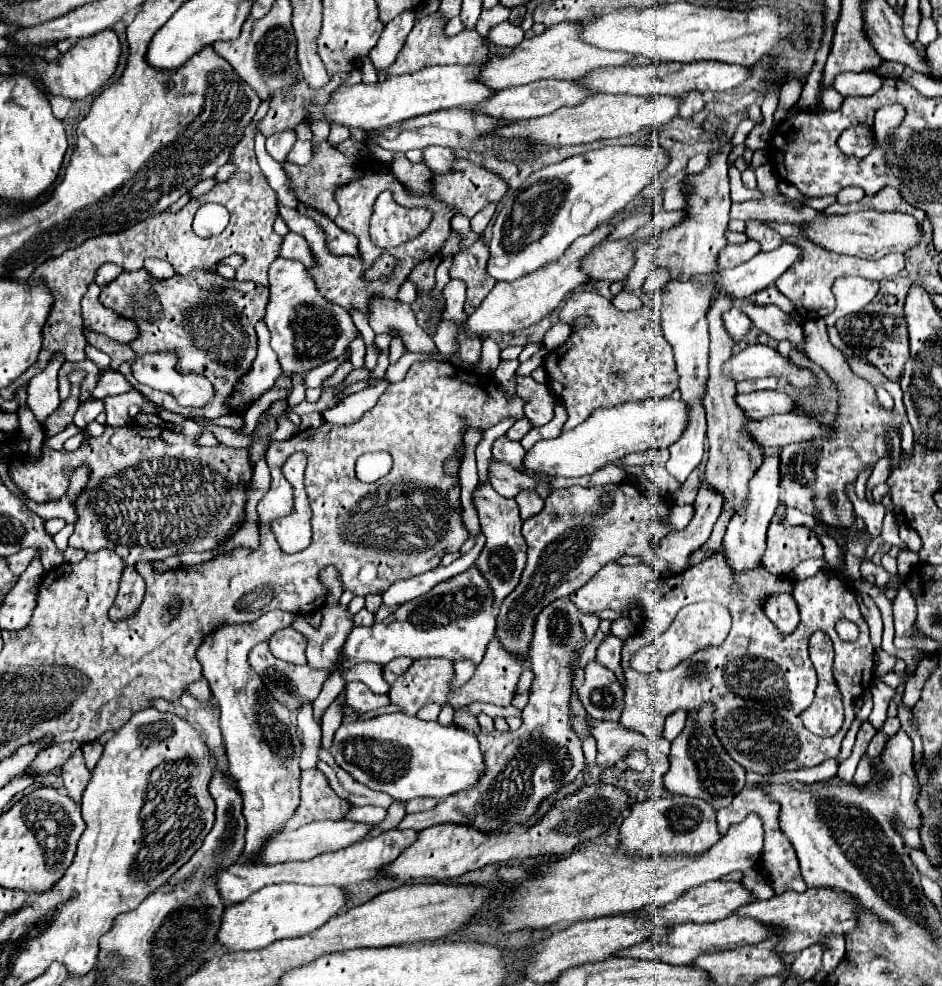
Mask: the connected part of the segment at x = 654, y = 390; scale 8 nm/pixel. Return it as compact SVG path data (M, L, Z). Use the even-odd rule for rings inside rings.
M575 291L567 297L565 305L559 311L561 323L573 325L573 313L583 313L593 319L593 325L581 331L575 331L569 335L565 345L561 349L555 349L545 359L545 371L547 371L547 385L555 393L555 397L565 405L567 409L567 421L563 425L563 431L575 429L581 421L593 413L593 409L607 409L613 405L623 405L629 401L643 401L643 399L661 399L671 397L671 393L677 389L677 369L675 369L675 357L673 347L667 343L661 327L661 315L655 313L649 307L641 307L637 311L619 311L613 307L611 301L601 297L599 293L591 291ZM621 369L621 381L613 377Z

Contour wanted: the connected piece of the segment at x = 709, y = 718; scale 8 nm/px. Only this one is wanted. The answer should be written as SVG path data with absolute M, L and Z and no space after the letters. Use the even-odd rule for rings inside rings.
M705 703L687 715L685 729L673 739L669 755L671 763L663 775L663 785L671 793L701 797L715 809L721 809L727 807L731 799L745 787L745 769L733 761L713 729L713 703Z

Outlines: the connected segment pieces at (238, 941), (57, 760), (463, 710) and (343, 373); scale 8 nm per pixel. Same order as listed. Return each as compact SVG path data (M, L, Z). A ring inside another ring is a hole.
M267 885L249 897L249 901L229 905L221 919L217 943L233 951L263 949L277 939L301 937L325 925L331 917L347 907L347 893L339 887L307 887L307 885Z
M77 741L57 743L57 745L53 745L53 747L45 749L45 751L33 761L33 765L27 769L27 773L39 773L39 775L43 775L43 773L49 773L51 769L61 767L79 747L81 747L81 743L77 743Z
M459 707L457 711L455 711L455 723L459 725L459 727L465 727L465 729L469 729L469 731L475 731L477 729L477 719L473 717L473 713L469 713L469 709L467 707Z
M347 359L347 361L343 361L343 363L335 369L335 373L333 373L331 377L327 377L327 379L323 381L323 385L321 385L321 387L323 387L323 389L329 389L329 387L339 385L339 383L341 383L341 381L351 373L351 371L353 371L353 365L351 365L351 361Z

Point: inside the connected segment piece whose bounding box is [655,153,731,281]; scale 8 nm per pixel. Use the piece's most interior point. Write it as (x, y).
(691, 248)

